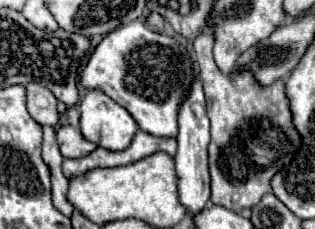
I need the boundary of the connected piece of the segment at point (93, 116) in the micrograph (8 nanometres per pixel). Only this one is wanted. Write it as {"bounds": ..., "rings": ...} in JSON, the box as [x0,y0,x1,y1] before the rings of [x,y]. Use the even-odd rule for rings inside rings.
{"bounds":[80,90,138,152],"rings":[[[90,90],[80,102],[82,136],[106,150],[120,152],[130,146],[138,124],[112,98],[100,90]]]}

